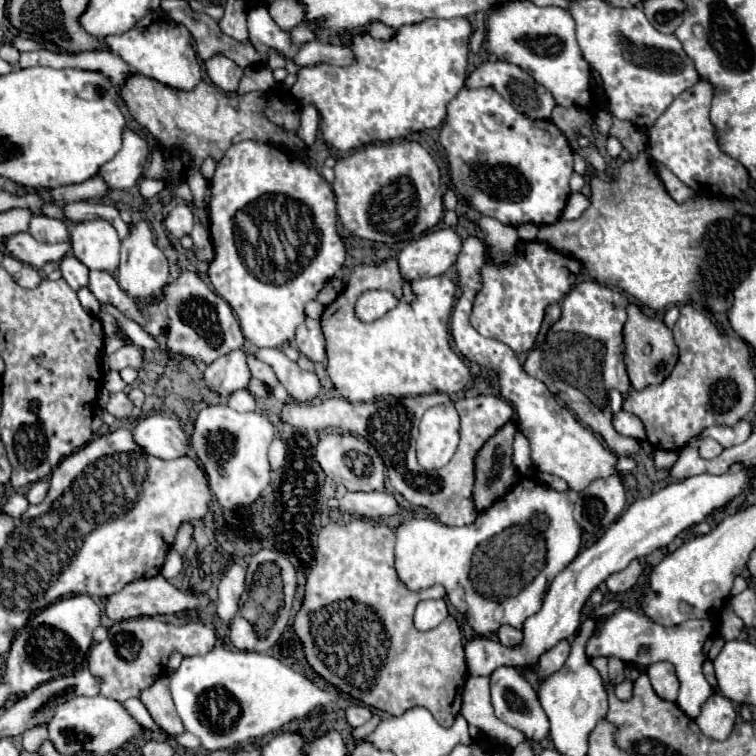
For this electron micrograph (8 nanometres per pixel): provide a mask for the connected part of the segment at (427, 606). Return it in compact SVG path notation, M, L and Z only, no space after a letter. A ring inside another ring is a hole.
M424 600L414 612L414 626L418 630L432 630L448 616L444 600Z

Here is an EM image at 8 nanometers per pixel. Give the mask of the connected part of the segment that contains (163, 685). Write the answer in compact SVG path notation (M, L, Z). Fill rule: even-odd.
M168 678L156 680L148 690L144 690L144 694L140 694L140 700L148 708L154 722L168 736L184 732L182 720L180 720L180 716L174 708L174 700L172 700L172 694L170 694L170 688L168 688Z

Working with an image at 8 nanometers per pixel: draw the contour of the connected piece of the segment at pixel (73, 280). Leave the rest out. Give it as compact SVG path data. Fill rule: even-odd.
M64 256L60 260L60 272L62 272L62 278L68 282L68 286L72 290L78 290L80 286L86 286L88 284L88 268L74 256Z

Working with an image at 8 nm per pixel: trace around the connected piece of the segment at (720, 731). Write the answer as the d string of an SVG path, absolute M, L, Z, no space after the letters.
M716 692L704 704L704 710L700 712L700 718L696 718L696 724L700 726L704 736L714 740L726 740L736 724L736 718L738 716L732 702Z

